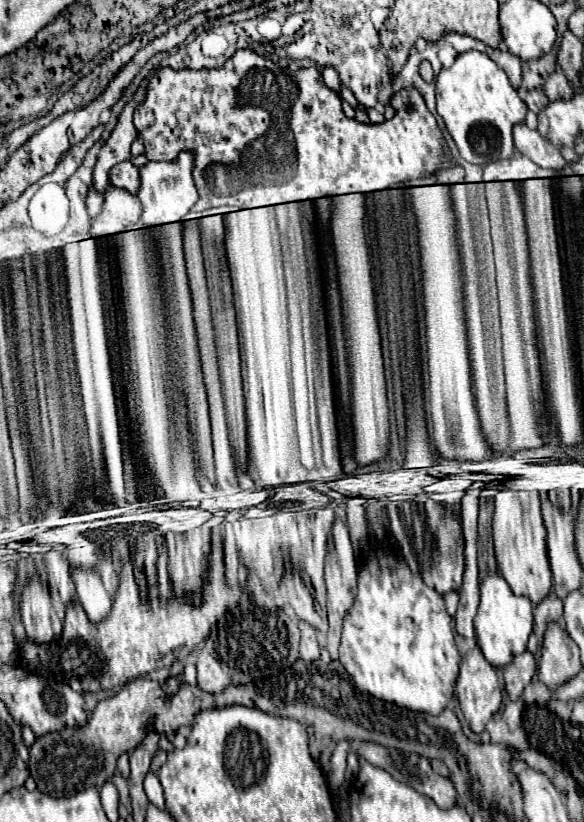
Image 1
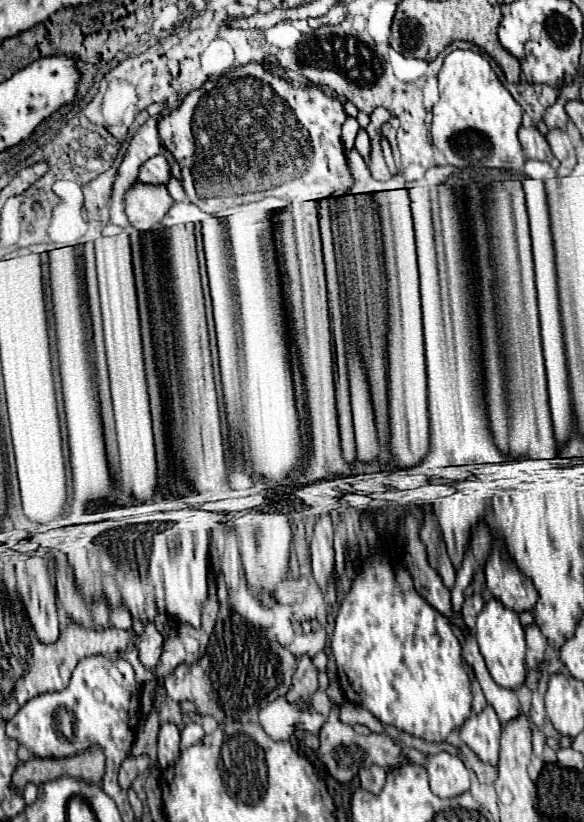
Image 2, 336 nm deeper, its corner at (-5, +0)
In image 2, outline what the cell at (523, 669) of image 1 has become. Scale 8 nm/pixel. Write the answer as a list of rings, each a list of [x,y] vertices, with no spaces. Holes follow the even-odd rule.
[[[529,625],[525,629],[525,641],[527,641],[527,667],[539,669],[539,665],[543,663],[543,657],[545,657],[547,639],[543,637],[543,633],[539,631],[537,625]]]

